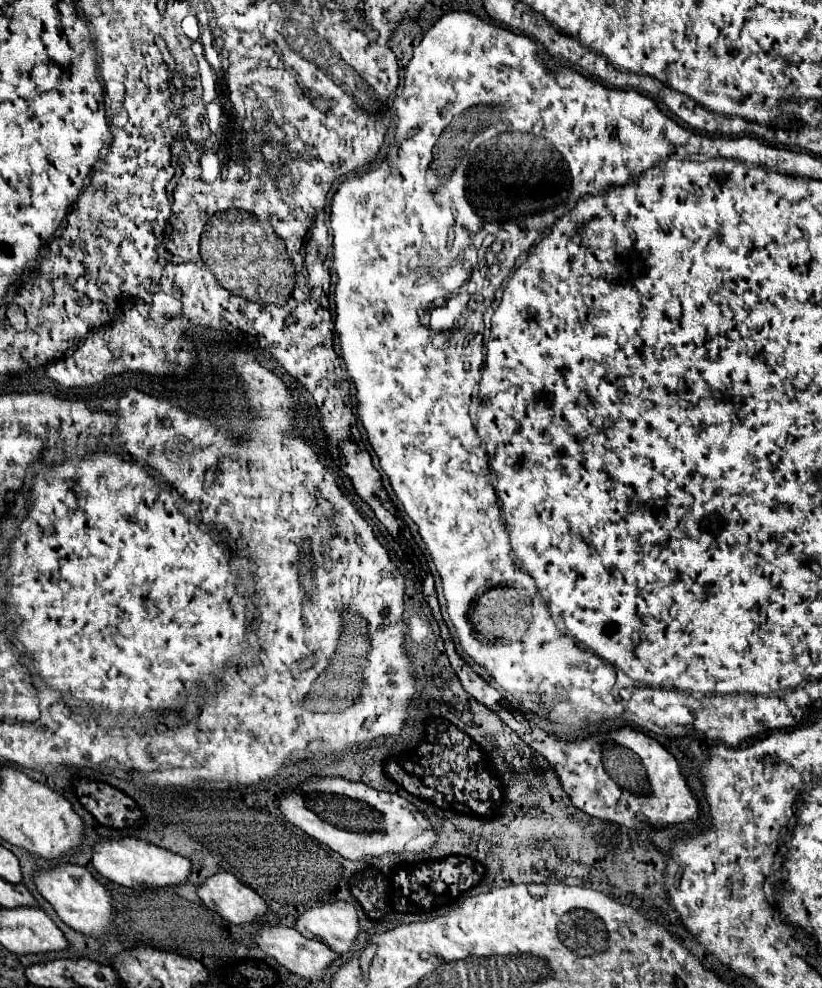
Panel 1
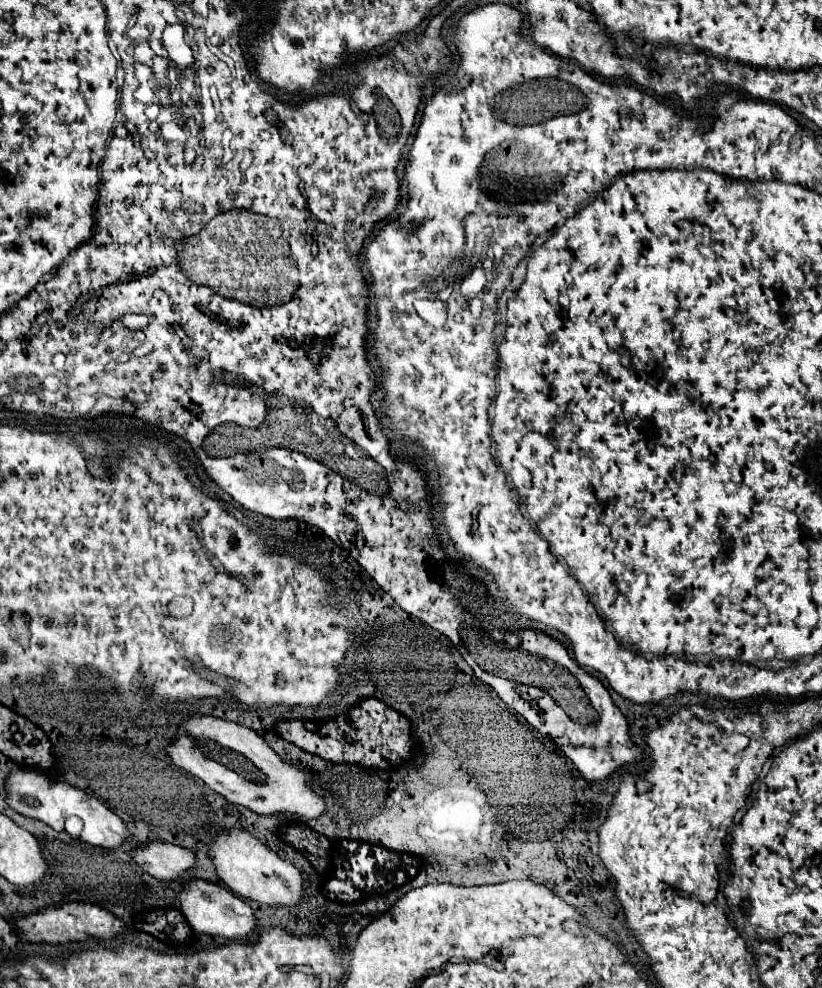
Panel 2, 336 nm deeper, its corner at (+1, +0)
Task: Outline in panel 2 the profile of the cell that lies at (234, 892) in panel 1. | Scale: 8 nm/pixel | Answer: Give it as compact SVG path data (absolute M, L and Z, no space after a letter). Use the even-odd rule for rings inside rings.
M153 842L149 846L135 848L133 858L147 874L167 882L181 878L181 874L197 866L197 858L191 850L165 842Z

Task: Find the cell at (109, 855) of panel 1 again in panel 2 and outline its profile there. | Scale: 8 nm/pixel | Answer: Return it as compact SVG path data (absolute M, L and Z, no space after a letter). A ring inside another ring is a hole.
M15 766L7 778L7 790L9 790L9 806L29 818L41 820L47 826L55 828L57 832L63 832L65 820L69 816L77 816L83 820L83 830L79 834L79 840L91 846L101 846L101 848L121 848L123 844L133 842L133 836L129 834L127 826L121 822L121 818L117 814L113 814L103 802L99 802L97 798L85 794L83 790L69 786L63 780L51 780L47 778L47 774L35 772L35 770L27 770L27 768L19 768ZM33 798L35 804L29 804L27 800Z

